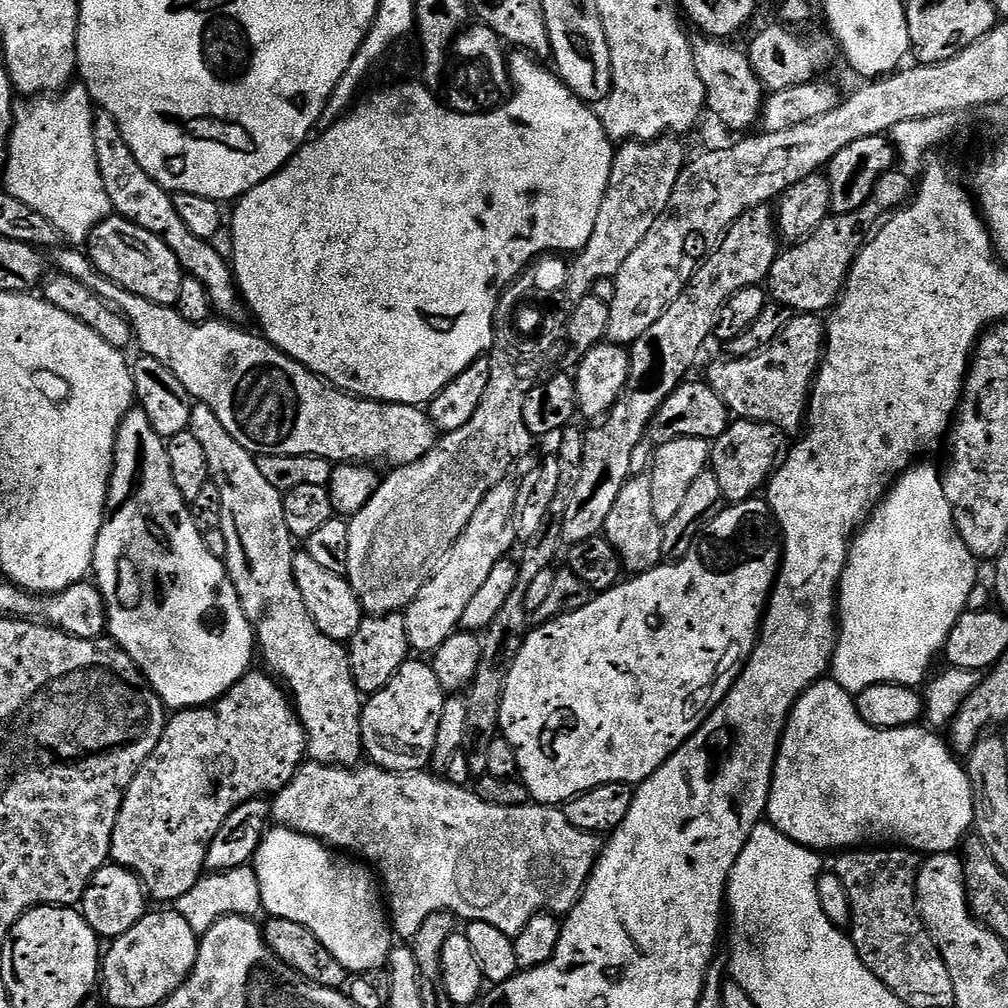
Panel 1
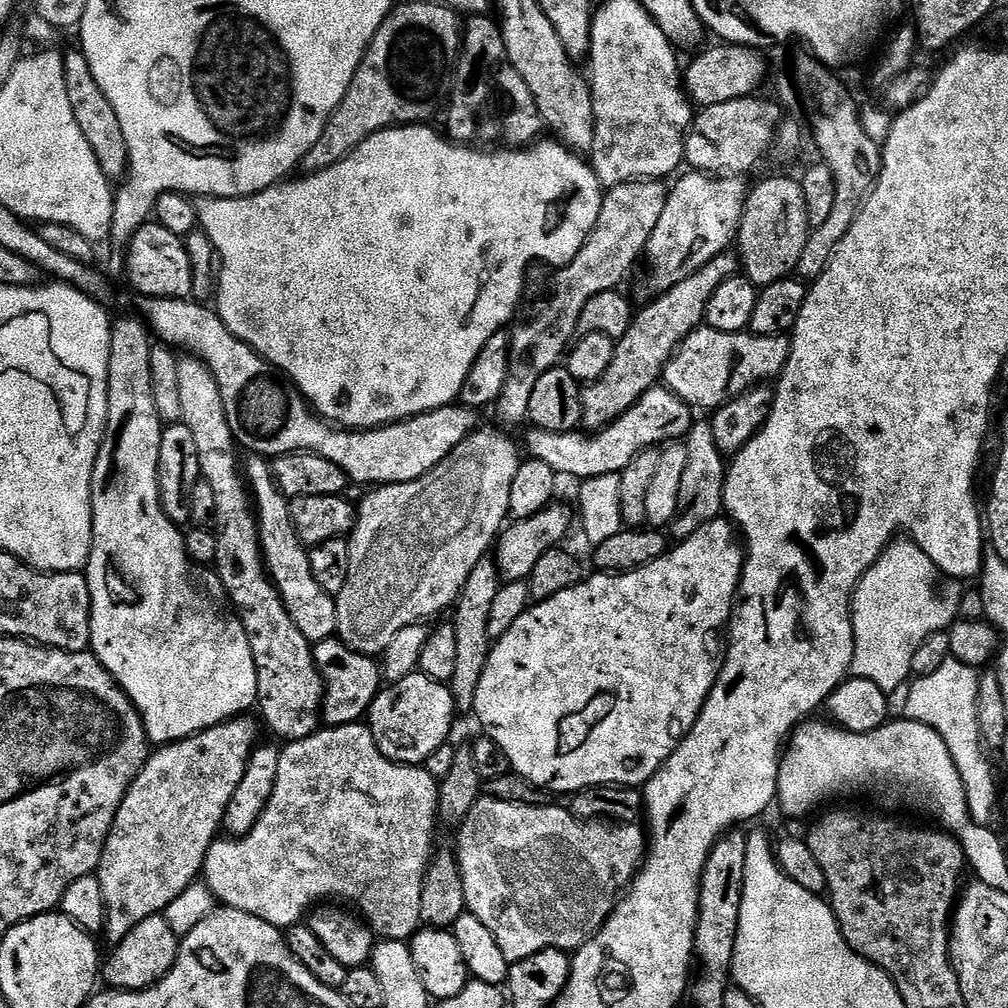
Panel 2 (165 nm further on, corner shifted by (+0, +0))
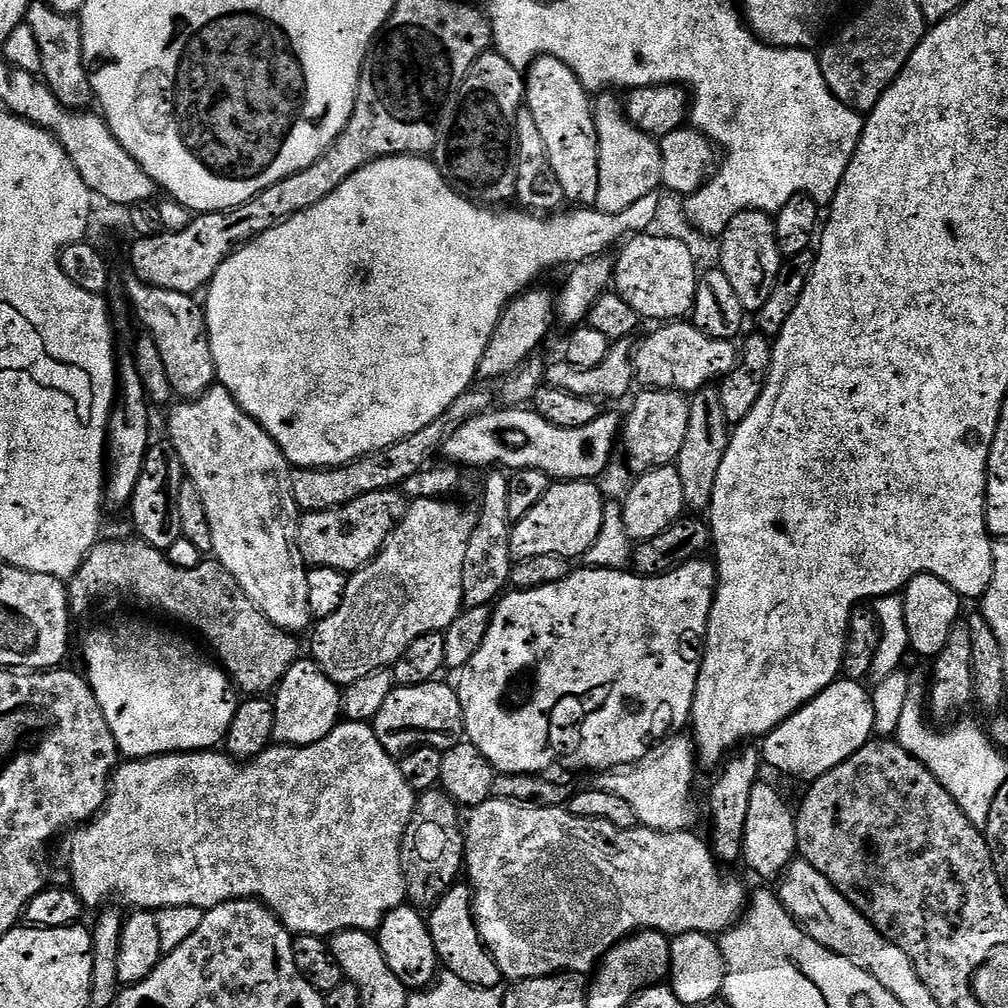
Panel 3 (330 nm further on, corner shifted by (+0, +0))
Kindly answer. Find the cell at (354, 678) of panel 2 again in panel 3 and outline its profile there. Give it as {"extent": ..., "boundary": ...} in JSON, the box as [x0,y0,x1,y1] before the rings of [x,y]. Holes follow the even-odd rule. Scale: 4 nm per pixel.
{"extent":[272,658,342,748],"boundary":[[[301,658],[293,662],[290,666],[290,670],[286,670],[286,674],[280,680],[279,684],[274,689],[274,703],[276,709],[274,710],[274,730],[272,731],[273,741],[280,746],[291,746],[293,748],[305,748],[310,746],[314,742],[322,742],[322,738],[326,738],[335,730],[337,724],[342,720],[342,688],[332,681],[328,675],[326,675],[321,668],[316,665],[316,661],[311,658]]]}

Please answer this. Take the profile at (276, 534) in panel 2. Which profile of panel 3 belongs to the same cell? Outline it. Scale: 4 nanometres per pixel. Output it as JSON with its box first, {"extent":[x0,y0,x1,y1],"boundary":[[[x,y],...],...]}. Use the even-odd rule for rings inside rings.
{"extent":[167,386,314,634],"boundary":[[[213,386],[208,389],[208,393],[204,396],[198,396],[195,400],[178,404],[171,409],[173,412],[168,416],[167,439],[176,447],[178,456],[182,458],[185,477],[195,486],[198,494],[202,494],[202,506],[206,506],[206,518],[210,518],[210,534],[214,534],[214,546],[211,555],[214,557],[215,563],[222,565],[236,579],[238,586],[242,586],[242,590],[246,590],[250,602],[254,602],[254,606],[258,606],[258,610],[262,610],[262,614],[266,614],[266,618],[270,618],[270,622],[274,622],[274,626],[284,628],[287,632],[293,634],[301,634],[300,632],[304,631],[307,633],[314,624],[310,614],[310,601],[306,598],[306,578],[308,577],[309,567],[305,564],[302,554],[298,550],[298,526],[302,513],[294,502],[294,494],[292,493],[294,472],[288,460],[282,454],[280,447],[274,442],[274,438],[270,438],[270,434],[266,434],[266,430],[259,422],[244,413],[242,406],[238,406],[238,402],[229,394],[227,388]]]}

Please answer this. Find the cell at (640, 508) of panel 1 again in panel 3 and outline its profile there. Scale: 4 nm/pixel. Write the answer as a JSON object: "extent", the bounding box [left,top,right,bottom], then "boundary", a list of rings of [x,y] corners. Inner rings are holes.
{"extent":[622,388,691,477],"boundary":[[[644,388],[635,393],[636,401],[622,424],[622,452],[628,459],[633,477],[658,470],[667,464],[675,465],[682,446],[686,443],[686,429],[690,426],[691,399],[673,388]]]}

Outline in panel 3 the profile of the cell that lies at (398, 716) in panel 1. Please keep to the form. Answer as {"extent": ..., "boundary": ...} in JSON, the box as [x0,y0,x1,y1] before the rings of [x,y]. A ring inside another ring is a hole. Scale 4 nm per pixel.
{"extent":[371,683,465,754],"boundary":[[[440,683],[393,688],[390,698],[386,698],[382,710],[378,710],[376,719],[371,721],[378,742],[385,750],[393,754],[403,754],[420,744],[447,750],[465,739],[460,693],[453,685],[451,688],[448,684]]]}

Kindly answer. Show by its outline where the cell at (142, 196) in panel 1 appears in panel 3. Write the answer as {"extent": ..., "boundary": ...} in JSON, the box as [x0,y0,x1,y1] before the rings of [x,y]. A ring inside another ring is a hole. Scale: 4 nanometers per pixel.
{"extent":[26,2,94,112],"boundary":[[[33,2],[28,11],[26,26],[34,34],[34,42],[38,42],[38,54],[42,58],[42,70],[39,75],[44,85],[58,98],[63,108],[72,112],[88,110],[93,107],[94,93],[88,77],[88,67],[84,65],[84,47],[82,46],[82,30],[76,16],[58,14],[46,2]]]}

